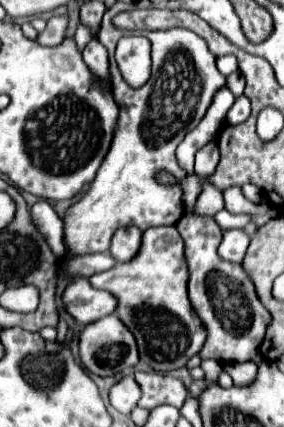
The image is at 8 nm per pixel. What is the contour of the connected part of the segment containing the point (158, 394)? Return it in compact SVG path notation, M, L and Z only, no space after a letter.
M137 372L135 380L143 392L141 400L137 402L141 408L153 410L161 404L171 404L175 408L181 408L183 402L187 400L187 388L183 386L181 380L177 380L173 376Z

